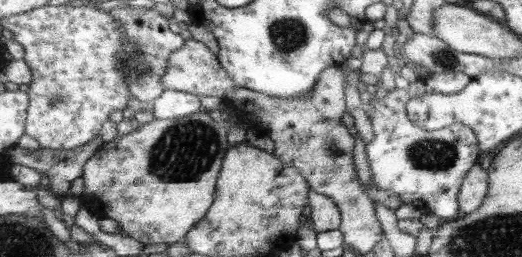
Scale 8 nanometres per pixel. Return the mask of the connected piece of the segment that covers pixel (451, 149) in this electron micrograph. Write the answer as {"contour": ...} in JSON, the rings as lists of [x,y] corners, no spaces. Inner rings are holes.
{"contour":[[[449,71],[449,74],[434,74],[431,78],[418,79],[405,88],[395,88],[393,92],[384,93],[383,99],[371,95],[368,111],[373,121],[375,138],[367,144],[368,159],[373,171],[373,184],[379,190],[391,191],[401,203],[410,204],[422,211],[424,218],[436,221],[455,220],[460,214],[460,191],[469,171],[484,155],[476,131],[463,123],[452,124],[438,131],[426,131],[417,126],[408,115],[408,102],[425,93],[455,94],[461,92],[472,78],[464,72]]]}

